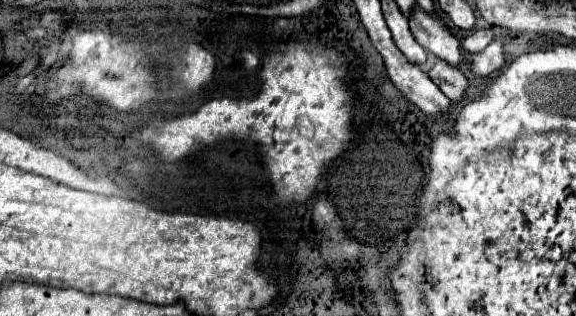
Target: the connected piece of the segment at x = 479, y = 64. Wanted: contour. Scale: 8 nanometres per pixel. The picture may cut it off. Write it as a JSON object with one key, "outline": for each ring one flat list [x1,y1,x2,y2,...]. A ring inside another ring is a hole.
{"outline":[[493,40,483,52,475,54,471,60,469,70,475,76,489,76,491,72,499,70,505,64,505,54,503,54,503,44,499,40]]}

